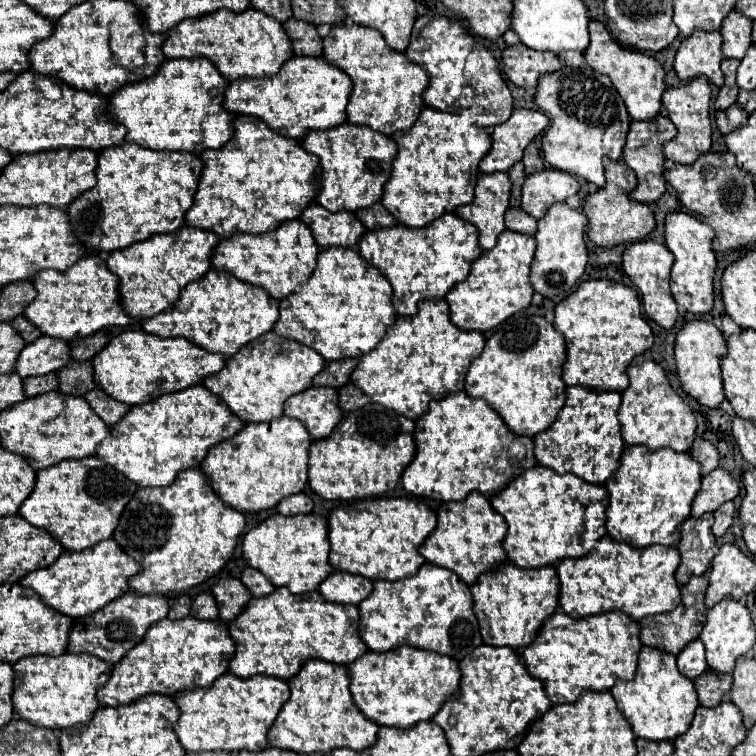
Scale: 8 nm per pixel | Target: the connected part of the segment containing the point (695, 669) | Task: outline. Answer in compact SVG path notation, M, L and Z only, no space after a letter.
M693 640L689 642L681 654L677 656L677 666L679 666L679 672L685 674L687 678L695 680L697 676L701 676L707 668L707 662L705 662L705 646L701 640Z

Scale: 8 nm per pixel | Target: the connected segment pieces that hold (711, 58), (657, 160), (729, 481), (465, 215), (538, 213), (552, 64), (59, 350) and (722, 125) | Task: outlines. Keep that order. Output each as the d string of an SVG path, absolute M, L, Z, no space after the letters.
M697 30L689 38L685 38L675 56L675 72L679 80L689 82L697 76L707 76L715 86L723 86L721 72L721 32L705 32Z
M661 114L657 120L643 120L643 122L631 122L631 130L629 130L629 136L627 136L627 144L625 144L625 152L623 152L623 162L635 170L637 174L637 188L631 192L629 198L641 202L641 204L653 204L657 202L663 194L665 194L665 178L663 178L663 172L665 172L665 156L663 156L663 144L673 140L677 136L677 128L675 124L665 116Z
M725 468L713 470L709 476L703 478L701 492L693 500L693 516L701 518L707 512L715 512L721 504L735 500L739 490L739 484Z
M507 172L481 174L475 186L475 198L471 204L461 206L455 214L479 230L479 246L491 250L497 244L497 236L503 232L503 216L509 208L511 180Z
M543 170L527 176L523 184L521 208L533 218L543 218L555 202L565 202L579 192L575 176L561 170Z
M523 44L509 46L503 52L503 62L507 78L521 88L535 88L543 74L551 74L561 68L561 62L553 52L537 52Z
M41 336L23 348L15 364L15 372L21 378L43 376L65 368L69 362L71 354L69 354L69 344L65 340Z
M733 104L731 108L715 114L715 122L717 122L717 128L721 134L729 134L729 132L737 130L739 126L743 126L747 122L747 118L749 118L749 114L745 110L741 110L739 104Z

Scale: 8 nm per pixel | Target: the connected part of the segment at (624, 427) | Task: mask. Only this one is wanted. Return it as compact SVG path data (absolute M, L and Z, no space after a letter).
M637 356L629 370L629 388L621 394L623 402L619 408L619 422L621 422L621 434L625 444L643 444L649 450L659 450L659 448L671 448L675 452L689 452L693 440L695 440L695 430L697 430L697 420L687 406L687 402L673 390L665 370L651 358Z

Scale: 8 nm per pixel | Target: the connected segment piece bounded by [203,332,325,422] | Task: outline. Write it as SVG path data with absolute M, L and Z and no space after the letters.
M267 332L257 340L245 344L233 358L227 360L223 370L203 380L203 386L221 396L225 404L245 422L271 422L283 416L287 398L307 390L313 378L325 368L325 360L309 346L295 340Z

